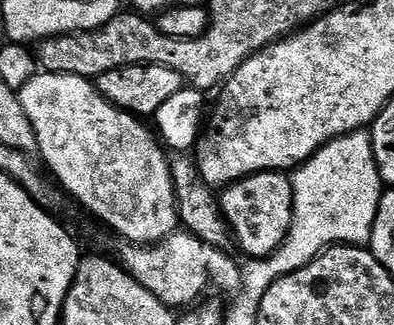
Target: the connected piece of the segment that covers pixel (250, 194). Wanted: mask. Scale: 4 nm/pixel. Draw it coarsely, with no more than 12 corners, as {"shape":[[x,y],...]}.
{"shape":[[275,170],[227,187],[235,245],[268,258],[288,239],[292,179]]}

